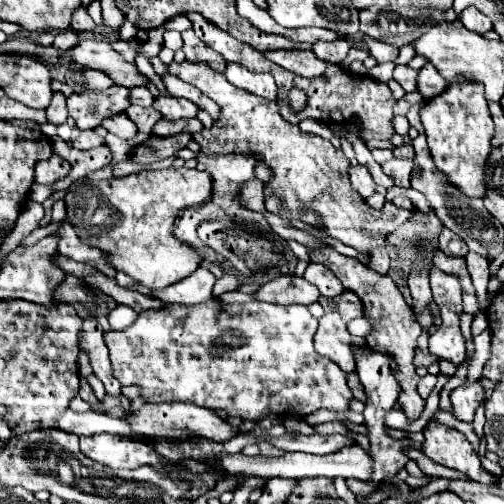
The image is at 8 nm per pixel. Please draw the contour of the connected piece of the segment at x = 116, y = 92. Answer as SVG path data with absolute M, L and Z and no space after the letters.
M111 86L105 92L81 92L67 96L67 112L75 120L77 128L97 128L103 118L125 112L129 106L129 90L123 86Z

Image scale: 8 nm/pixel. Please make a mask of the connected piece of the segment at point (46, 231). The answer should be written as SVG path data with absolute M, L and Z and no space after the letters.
M51 222L51 224L47 224L47 226L43 226L43 228L35 230L31 236L27 236L23 242L20 242L20 245L30 247L31 244L35 244L37 240L41 240L41 238L45 238L45 236L53 234L55 230L59 230L59 226L61 226L61 224L63 224L63 222Z

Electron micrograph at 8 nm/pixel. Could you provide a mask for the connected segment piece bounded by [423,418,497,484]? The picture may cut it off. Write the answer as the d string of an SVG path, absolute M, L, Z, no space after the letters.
M435 418L425 426L423 430L425 442L423 442L423 452L427 458L431 458L435 464L453 468L463 472L465 476L481 482L481 484L491 484L497 482L495 476L485 472L481 468L479 456L475 454L473 446L467 442L467 438L455 430L447 428L445 424L439 424Z

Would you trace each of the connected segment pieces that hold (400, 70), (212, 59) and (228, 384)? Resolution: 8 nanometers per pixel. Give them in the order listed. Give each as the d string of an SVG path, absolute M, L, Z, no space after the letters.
M397 66L393 72L393 78L403 86L405 92L413 92L415 88L415 78L417 78L417 70L413 70L411 66Z
M187 32L185 38L191 38L191 40L185 40L185 54L187 54L187 60L189 62L207 62L211 64L211 68L215 72L223 72L225 70L225 60L211 48L207 48L193 32Z
M211 300L195 306L173 304L161 310L141 312L127 330L105 332L105 344L111 352L115 378L123 386L139 384L143 388L141 396L147 402L191 400L211 410L221 408L241 420L263 420L269 414L307 416L321 408L347 412L353 394L345 382L345 372L315 352L315 330L317 318L303 304L277 306L255 300L247 304L225 304Z

